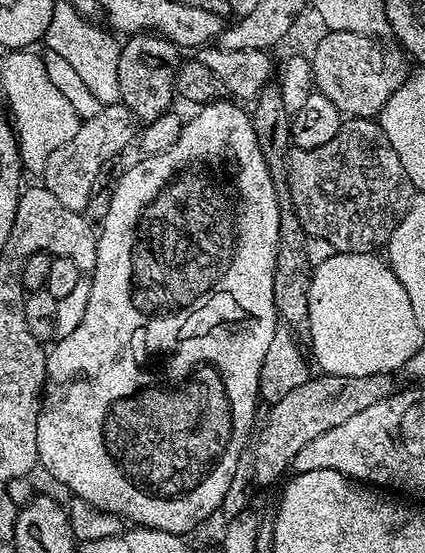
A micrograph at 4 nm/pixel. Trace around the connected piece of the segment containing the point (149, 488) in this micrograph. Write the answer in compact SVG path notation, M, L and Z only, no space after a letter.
M221 100L221 101L219 101L219 102L210 102L210 103L207 103L207 104L204 104L204 105L201 105L201 106L200 106L200 107L199 107L199 109L197 109L197 110L200 110L200 111L198 111L198 112L197 112L197 114L196 114L196 115L194 115L194 116L193 116L193 118L192 118L192 119L190 119L190 120L189 120L189 122L188 122L188 119L187 119L187 121L185 121L185 122L184 122L184 123L183 123L183 125L181 125L181 127L180 127L180 138L179 138L179 140L178 140L178 141L177 141L177 142L175 142L175 143L174 143L174 144L173 144L173 146L172 146L172 147L170 147L170 148L169 148L169 149L168 149L168 150L167 150L167 151L166 151L166 152L162 152L162 153L161 153L161 154L150 154L150 155L147 155L147 156L144 156L144 157L141 157L141 159L142 159L142 160L141 160L141 162L136 162L136 163L134 163L134 164L133 164L133 166L132 166L132 167L131 167L131 165L129 165L129 166L128 166L128 167L127 167L127 169L125 169L125 171L124 171L124 173L123 173L123 174L122 174L122 176L121 176L121 178L120 178L120 179L118 179L118 180L117 180L117 181L116 181L116 187L115 187L115 188L114 188L114 194L113 194L113 198L112 198L112 199L111 199L111 200L110 200L110 206L109 206L109 211L108 211L108 213L106 213L106 216L105 216L105 217L104 217L104 219L103 219L103 221L101 221L101 222L100 222L100 223L99 223L99 226L98 226L98 237L97 237L97 239L96 239L96 243L97 243L97 244L98 244L98 260L97 260L97 261L96 261L96 269L95 269L95 270L93 270L93 271L91 271L91 274L90 274L90 277L91 277L91 279L92 279L92 287L91 287L91 288L90 288L90 292L89 292L89 293L88 293L88 303L87 303L87 304L86 304L86 316L82 316L82 324L78 324L78 328L74 328L74 332L70 332L70 336L66 336L66 337L65 337L65 338L60 338L60 339L59 339L59 341L57 341L57 342L56 342L56 343L55 343L55 345L53 345L53 346L52 346L52 347L51 347L51 349L52 349L52 348L53 348L53 350L51 350L51 349L49 349L49 350L48 350L48 351L47 351L47 354L46 354L46 357L47 357L47 359L48 359L48 363L47 363L47 364L46 364L46 376L45 376L45 377L44 377L44 392L43 392L43 395L42 395L42 401L41 401L41 403L40 403L40 415L39 415L39 416L38 416L38 452L39 452L39 453L40 453L40 460L39 460L39 465L40 465L40 466L41 466L41 467L43 467L43 466L45 466L45 468L46 468L46 469L48 469L48 474L49 474L49 476L50 476L50 477L52 477L52 478L53 478L53 480L54 480L54 481L56 481L56 482L61 482L61 484L62 484L62 485L64 485L64 486L65 486L65 488L66 488L66 489L68 489L68 490L69 490L69 492L70 492L70 493L69 493L69 495L72 495L72 496L75 496L75 497L78 497L78 498L81 498L81 499L82 499L82 500L86 500L86 501L87 501L87 502L89 502L89 504L91 504L91 506L96 506L96 507L97 507L97 508L99 508L99 510L104 510L104 511L105 511L105 512L106 512L106 513L108 513L108 514L110 514L110 515L113 515L113 516L115 516L115 517L116 517L116 518L117 518L117 519L120 519L120 520L125 520L125 519L124 519L124 518L129 518L129 520L130 520L130 521L132 521L132 522L129 522L129 523L132 523L132 524L135 524L135 525L136 525L136 526L137 526L137 527L141 527L141 526L145 526L145 527L146 527L146 528L150 528L150 529L151 529L151 530L161 530L161 531L162 531L162 532L170 532L170 533L171 533L171 534L179 534L179 535L181 535L181 536L188 536L188 533L190 533L190 532L191 532L191 530L192 530L192 529L194 529L194 528L195 528L195 526L200 526L200 525L202 525L202 524L203 524L203 522L204 522L204 521L206 521L206 520L207 520L207 518L208 518L208 517L210 517L210 516L211 516L211 514L212 514L212 513L214 513L214 512L215 512L215 510L216 510L216 509L217 509L217 510L218 510L218 511L219 511L219 510L220 510L220 509L221 509L221 507L223 507L223 505L224 505L224 497L225 497L225 496L226 496L226 492L227 492L227 491L228 491L228 489L229 489L229 488L230 488L230 480L231 480L231 479L232 479L232 477L233 477L233 476L234 476L234 472L235 472L235 471L236 471L236 470L237 470L237 468L238 468L238 467L240 467L240 465L241 465L241 464L242 464L242 459L243 459L243 458L240 458L240 457L242 457L242 456L243 456L243 454L244 454L244 457L245 457L245 454L246 454L246 447L247 447L247 446L248 446L248 445L249 445L249 442L250 442L250 435L251 435L251 434L252 434L252 433L253 433L253 430L254 430L254 427L255 427L255 426L256 426L256 425L257 425L257 422L256 422L256 402L257 402L257 403L259 403L259 402L260 402L260 401L261 401L261 397L260 397L260 373L261 373L261 372L262 372L262 360L266 360L266 348L270 348L270 340L274 340L274 336L275 336L275 335L276 335L276 328L277 328L277 325L278 325L278 315L277 315L277 312L276 312L276 305L275 305L275 304L274 304L274 260L275 260L275 259L276 259L276 257L277 257L277 256L278 256L278 220L279 220L279 219L280 219L280 217L279 217L279 216L278 216L278 196L277 196L277 195L276 195L276 193L275 193L275 192L274 192L274 180L273 180L273 179L272 179L272 177L271 177L271 176L270 176L270 168L269 168L269 167L268 167L268 165L267 165L267 164L266 164L266 156L262 156L262 148L258 148L258 140L257 140L257 139L256 139L256 133L255 133L255 132L254 132L254 124L253 124L253 123L252 123L252 119L251 119L251 117L250 117L250 114L249 114L249 111L248 111L248 110L247 110L247 109L245 109L245 107L244 107L244 110L243 110L243 108L242 108L242 107L240 107L240 106L243 106L243 105L240 105L240 104L237 104L237 103L236 103L236 102L235 102L235 101L232 101L232 100Z

